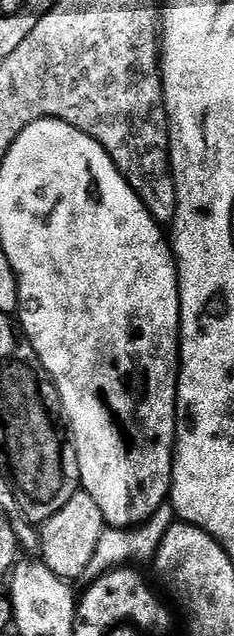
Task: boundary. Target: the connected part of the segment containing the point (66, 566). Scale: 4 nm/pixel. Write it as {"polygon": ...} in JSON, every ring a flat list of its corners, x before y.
{"polygon":[[76,491,69,499,69,503,61,507,61,511,57,511,48,521,38,526,42,563,47,565,53,575,63,581,78,582,86,571,90,559,93,558,94,551,97,550,97,543,101,539,104,528,101,507,97,507,97,503,88,493]]}

